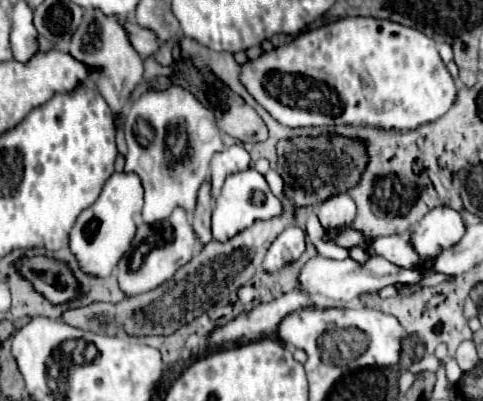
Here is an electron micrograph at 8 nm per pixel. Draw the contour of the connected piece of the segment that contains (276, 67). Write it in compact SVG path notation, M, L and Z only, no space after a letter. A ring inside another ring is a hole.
M346 17L346 19L340 19L340 21L334 21L334 23L328 23L328 25L322 25L318 29L312 29L312 31L306 31L302 35L298 35L292 43L288 45L282 45L270 53L264 53L260 59L254 59L246 65L242 65L242 73L240 73L240 79L242 79L242 85L248 89L248 93L282 125L286 127L330 127L330 125L350 125L350 127L364 127L364 125L370 125L374 129L380 129L380 131L412 131L416 129L418 125L424 125L424 123L430 123L430 121L436 121L438 117L442 117L450 107L452 103L456 101L456 85L446 69L446 65L442 63L440 55L438 55L438 49L436 49L436 41L426 37L424 33L420 33L418 29L412 29L412 27L404 27L400 23L394 23L394 21L386 21L386 19L374 19L374 17Z

